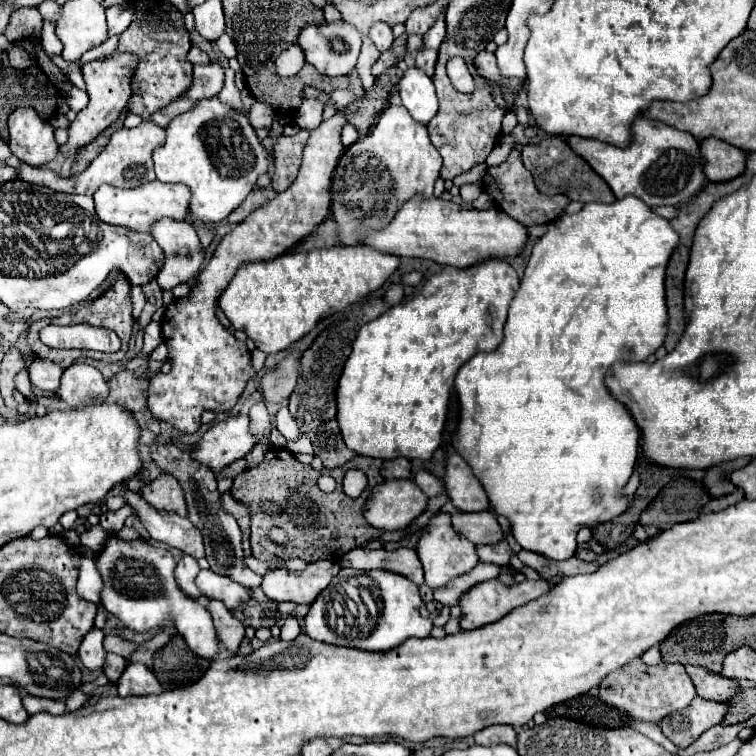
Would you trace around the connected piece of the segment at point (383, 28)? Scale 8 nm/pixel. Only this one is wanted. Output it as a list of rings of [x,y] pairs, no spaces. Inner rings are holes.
[[[377,22],[377,24],[371,26],[369,38],[371,38],[371,42],[377,46],[379,52],[387,50],[387,48],[393,44],[393,40],[395,40],[395,36],[393,36],[393,32],[391,32],[391,26],[381,24],[381,22]]]

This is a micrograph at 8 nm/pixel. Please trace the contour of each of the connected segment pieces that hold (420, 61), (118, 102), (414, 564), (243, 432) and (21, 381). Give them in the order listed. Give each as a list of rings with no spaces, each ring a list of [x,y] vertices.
[[[429,48],[419,50],[419,54],[417,54],[417,66],[419,66],[427,76],[433,76],[435,62],[437,62],[437,50],[429,50]]]
[[[115,52],[103,60],[93,60],[83,64],[81,72],[87,84],[89,104],[85,110],[77,114],[75,122],[71,122],[69,126],[69,142],[61,148],[65,156],[75,154],[77,148],[89,144],[93,138],[97,138],[99,132],[103,132],[107,126],[111,126],[119,118],[119,112],[127,106],[131,98],[131,80],[133,80],[133,72],[137,64],[139,64],[139,58],[133,52]]]
[[[357,548],[353,552],[347,552],[347,556],[343,556],[339,564],[349,566],[349,568],[359,568],[365,572],[369,570],[395,572],[399,576],[409,578],[417,586],[423,584],[423,564],[417,556],[417,550],[409,550],[409,548],[399,548],[399,550]]]
[[[237,414],[215,422],[203,434],[199,448],[193,450],[191,456],[201,460],[201,464],[209,464],[213,472],[219,472],[231,462],[245,458],[255,444],[257,436],[251,432],[251,418],[247,414]]]
[[[27,370],[17,374],[15,386],[17,386],[17,390],[19,390],[19,392],[21,392],[25,398],[31,398],[31,380],[29,380],[29,374],[27,374]]]

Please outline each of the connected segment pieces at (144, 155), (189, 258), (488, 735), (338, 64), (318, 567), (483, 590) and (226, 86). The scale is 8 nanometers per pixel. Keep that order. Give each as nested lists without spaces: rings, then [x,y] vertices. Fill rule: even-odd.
[[[143,120],[137,128],[121,128],[117,130],[109,144],[103,148],[103,152],[77,176],[69,176],[63,178],[59,176],[55,170],[49,168],[41,168],[41,166],[29,166],[19,162],[15,156],[9,158],[11,166],[21,168],[21,178],[25,178],[27,182],[33,184],[45,184],[57,192],[69,192],[69,194],[93,194],[101,184],[111,184],[111,186],[119,186],[119,188],[133,188],[133,186],[141,186],[143,182],[155,180],[155,172],[153,172],[153,160],[151,160],[151,152],[153,148],[165,144],[165,128],[159,128],[155,122],[151,120]]]
[[[155,220],[151,234],[157,244],[165,252],[169,252],[169,260],[165,262],[163,272],[157,274],[157,284],[161,286],[161,290],[173,290],[178,284],[198,275],[205,251],[199,244],[195,228],[187,220]]]
[[[487,726],[479,730],[473,738],[475,738],[475,744],[481,744],[481,746],[491,746],[491,744],[515,746],[517,744],[517,734],[513,726]]]
[[[343,20],[333,22],[333,24],[323,22],[321,26],[307,26],[307,28],[301,30],[297,42],[303,48],[307,62],[313,64],[325,76],[345,76],[345,74],[349,74],[351,68],[355,68],[357,56],[359,56],[359,50],[361,50],[359,32]]]
[[[311,562],[303,572],[291,572],[285,568],[269,570],[263,576],[261,590],[275,602],[293,600],[297,604],[311,604],[319,592],[337,576],[341,566],[337,562]]]
[[[543,578],[541,580],[515,582],[513,586],[503,586],[499,580],[487,580],[485,584],[477,584],[477,588],[473,588],[473,592],[465,592],[465,596],[459,602],[459,606],[461,606],[461,628],[463,630],[475,630],[475,628],[481,628],[481,624],[497,622],[507,612],[511,612],[511,608],[523,606],[523,604],[547,594],[549,590],[551,590],[551,586]]]
[[[225,68],[223,90],[217,94],[217,98],[219,98],[221,102],[229,104],[233,110],[237,108],[243,116],[247,116],[247,110],[243,108],[243,102],[241,102],[241,98],[239,98],[239,90],[237,90],[235,84],[233,84],[233,78],[235,78],[235,72],[233,72],[231,68]]]

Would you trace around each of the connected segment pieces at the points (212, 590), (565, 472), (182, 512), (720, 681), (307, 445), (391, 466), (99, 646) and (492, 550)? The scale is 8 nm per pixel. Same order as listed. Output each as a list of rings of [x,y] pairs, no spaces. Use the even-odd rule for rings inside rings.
[[[201,570],[195,582],[203,596],[223,602],[229,610],[237,610],[253,596],[253,592],[241,588],[241,584],[233,584],[233,580],[229,580],[227,576],[219,576],[211,570]]]
[[[625,196],[611,204],[591,202],[585,204],[577,214],[563,214],[549,224],[545,236],[537,240],[533,246],[531,258],[527,262],[525,274],[521,278],[521,288],[517,290],[515,298],[509,304],[509,314],[505,322],[505,336],[499,348],[491,352],[477,352],[467,364],[461,366],[455,378],[455,390],[461,404],[461,422],[457,434],[453,438],[453,446],[465,456],[485,490],[489,492],[493,512],[507,516],[513,528],[515,540],[521,548],[549,556],[553,560],[567,560],[575,556],[577,542],[575,536],[583,526],[595,526],[607,522],[619,514],[623,514],[629,506],[629,498],[623,496],[623,486],[629,482],[635,462],[637,462],[637,448],[639,448],[639,432],[635,422],[631,420],[629,412],[621,402],[605,386],[605,372],[615,362],[639,362],[647,360],[655,350],[663,344],[667,334],[667,304],[665,304],[665,270],[679,246],[679,234],[673,230],[671,220],[655,214],[643,200],[637,196]]]
[[[161,474],[141,490],[141,496],[157,510],[169,510],[169,512],[177,512],[179,516],[187,516],[185,494],[177,478],[173,476]]]
[[[685,666],[689,678],[693,680],[695,684],[695,690],[701,698],[705,700],[713,700],[713,702],[727,702],[737,690],[739,690],[739,684],[731,678],[725,678],[725,676],[719,676],[719,674],[713,674],[701,666]]]
[[[301,434],[297,440],[287,442],[287,450],[293,454],[313,454],[313,444],[311,444],[309,436]]]
[[[397,458],[397,460],[387,460],[383,470],[383,478],[411,478],[411,462],[407,458]]]
[[[93,628],[85,634],[79,646],[79,658],[85,668],[89,670],[99,670],[105,664],[105,648],[103,648],[103,638],[105,634],[99,628]]]
[[[501,540],[499,544],[479,544],[477,546],[477,556],[483,562],[491,562],[491,564],[509,564],[509,556],[511,556],[511,548],[505,540]]]

